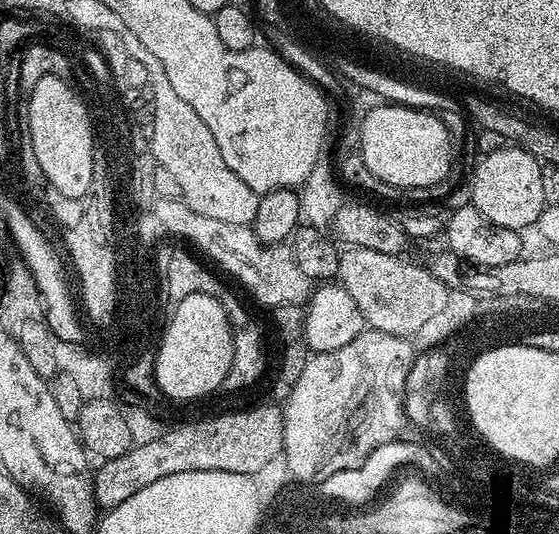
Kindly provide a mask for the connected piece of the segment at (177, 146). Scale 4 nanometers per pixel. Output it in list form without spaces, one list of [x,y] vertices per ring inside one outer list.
[[[121,31],[121,36],[131,59],[142,62],[147,87],[152,87],[152,100],[156,105],[150,109],[150,119],[156,130],[156,155],[163,156],[173,176],[181,181],[179,195],[190,210],[196,210],[198,214],[218,218],[221,222],[251,225],[254,214],[258,214],[260,196],[250,190],[250,186],[230,170],[230,166],[226,166],[222,150],[218,150],[218,142],[214,142],[214,134],[210,134],[206,122],[202,122],[202,118],[198,118],[198,114],[194,114],[194,110],[174,94],[170,78],[166,78],[166,70],[162,70],[162,62],[158,62],[142,42],[138,42],[135,34]]]

